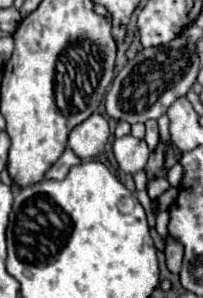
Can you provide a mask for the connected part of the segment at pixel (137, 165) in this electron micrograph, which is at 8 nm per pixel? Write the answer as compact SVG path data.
M125 135L125 137L115 139L113 155L125 173L135 175L137 171L141 171L145 167L147 159L149 159L149 149L143 139L135 139L133 135Z

